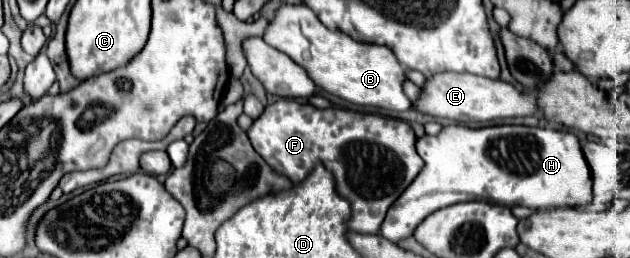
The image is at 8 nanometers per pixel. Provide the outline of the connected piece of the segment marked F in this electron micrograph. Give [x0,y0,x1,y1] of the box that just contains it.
[246,100,422,234]

